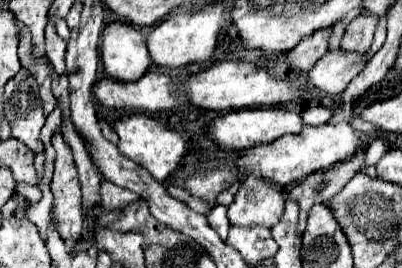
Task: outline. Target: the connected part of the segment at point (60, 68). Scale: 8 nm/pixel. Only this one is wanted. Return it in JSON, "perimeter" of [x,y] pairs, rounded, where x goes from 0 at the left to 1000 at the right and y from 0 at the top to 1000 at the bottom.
{"perimeter":[[[129,86],[114,93],[114,205],[119,205],[119,220],[129,228],[129,243],[134,243],[134,257],[144,272],[164,265],[164,243],[159,243],[164,153],[154,138],[144,138],[144,123],[139,123]]]}

